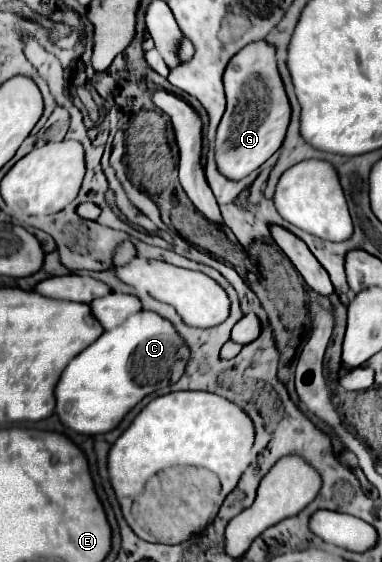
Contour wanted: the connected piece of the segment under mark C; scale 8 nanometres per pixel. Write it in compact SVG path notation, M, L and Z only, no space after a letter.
M137 311L117 323L115 329L105 331L95 343L83 349L59 377L55 387L55 413L59 415L61 423L77 433L83 435L99 435L115 429L119 421L125 417L129 409L133 409L143 397L159 389L161 385L173 385L181 375L189 359L189 349L183 339L175 333L173 325L151 311Z

